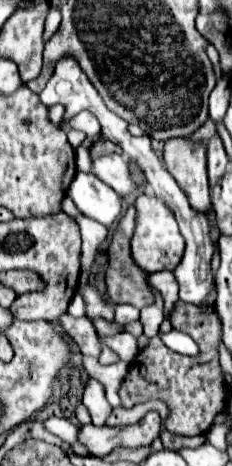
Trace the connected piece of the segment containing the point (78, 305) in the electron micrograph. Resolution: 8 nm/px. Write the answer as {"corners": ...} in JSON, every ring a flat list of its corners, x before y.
{"corners":[[76,290,76,294,74,294,74,298,70,300,66,312,68,312,70,316,74,316,74,318,84,316,84,298,80,298,80,292,78,292,78,290]]}

